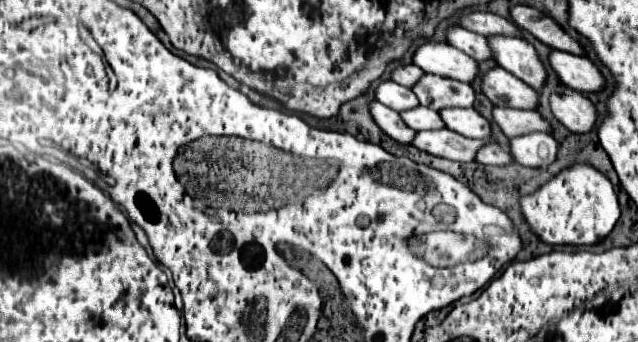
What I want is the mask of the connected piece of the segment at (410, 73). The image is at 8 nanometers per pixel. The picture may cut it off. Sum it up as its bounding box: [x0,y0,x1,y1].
[391,65,423,87]

